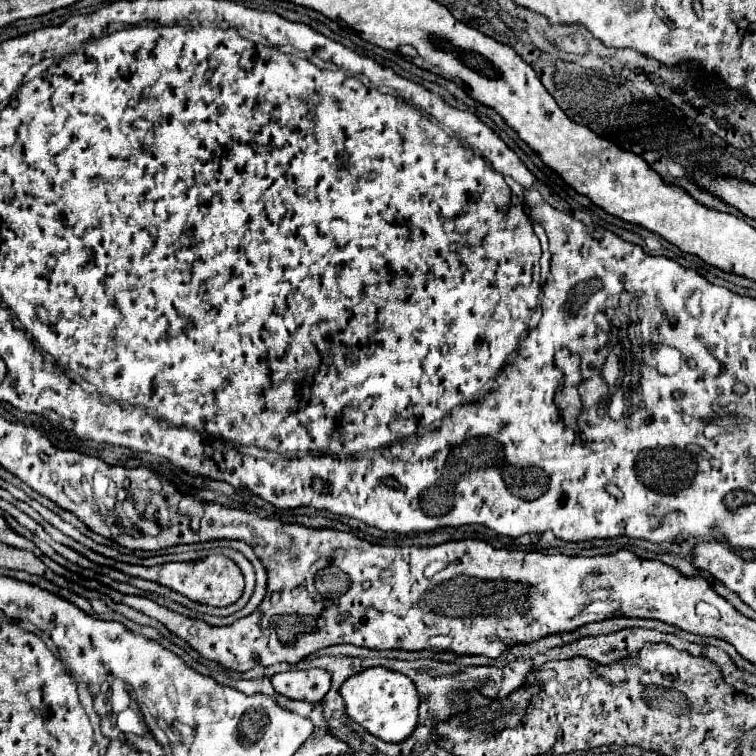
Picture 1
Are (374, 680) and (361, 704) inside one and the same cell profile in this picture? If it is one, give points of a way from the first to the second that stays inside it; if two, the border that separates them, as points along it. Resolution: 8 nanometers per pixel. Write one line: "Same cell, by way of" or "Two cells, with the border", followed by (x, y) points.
Same cell, by way of (362, 692)

